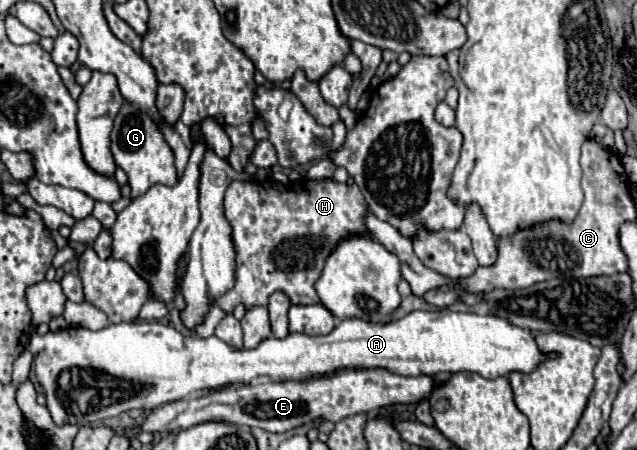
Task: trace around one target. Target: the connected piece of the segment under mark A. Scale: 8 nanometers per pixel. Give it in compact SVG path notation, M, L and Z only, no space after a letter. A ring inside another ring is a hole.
M447 308L443 310L413 310L407 316L399 320L391 320L385 324L371 322L371 320L359 320L359 318L345 318L339 320L333 332L325 336L307 336L307 334L289 334L287 338L265 338L257 348L245 350L235 348L217 336L201 338L201 336L183 336L173 326L165 326L159 322L121 322L121 324L109 324L97 332L87 328L65 328L57 332L47 332L45 336L31 336L31 342L27 346L33 352L33 366L35 376L39 384L45 390L47 396L47 408L51 412L51 418L55 424L89 424L103 418L117 416L121 412L129 412L133 408L153 410L157 406L163 406L167 402L183 400L193 392L203 390L219 390L223 386L237 386L237 384L253 384L259 376L271 378L271 380L309 380L313 376L331 376L339 368L383 368L395 374L403 376L441 376L441 374L455 374L455 372L475 372L483 378L499 378L507 376L509 372L531 372L539 362L543 362L547 356L539 354L537 344L533 340L533 334L529 330L523 330L519 326L509 324L503 318L487 316L487 314L471 314L471 312L451 312ZM67 368L95 368L103 370L115 378L123 378L127 382L139 384L141 390L135 390L129 400L115 400L111 406L103 406L95 410L95 406L87 404L87 412L83 414L83 408L77 404L63 404L63 398L57 396L57 380L59 374Z

